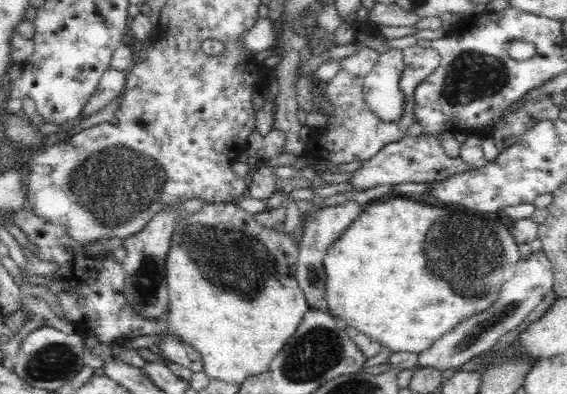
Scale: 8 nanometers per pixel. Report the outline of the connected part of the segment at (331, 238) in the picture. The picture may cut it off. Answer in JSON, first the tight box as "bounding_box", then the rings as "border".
{"bounding_box":[297,201,363,312],"border":[[[349,201],[338,206],[326,206],[305,225],[303,236],[301,237],[301,248],[299,260],[297,263],[297,282],[300,290],[304,293],[311,310],[321,310],[329,312],[326,301],[326,272],[324,267],[324,258],[326,252],[332,247],[332,244],[341,237],[347,227],[360,215],[363,206]]]}

